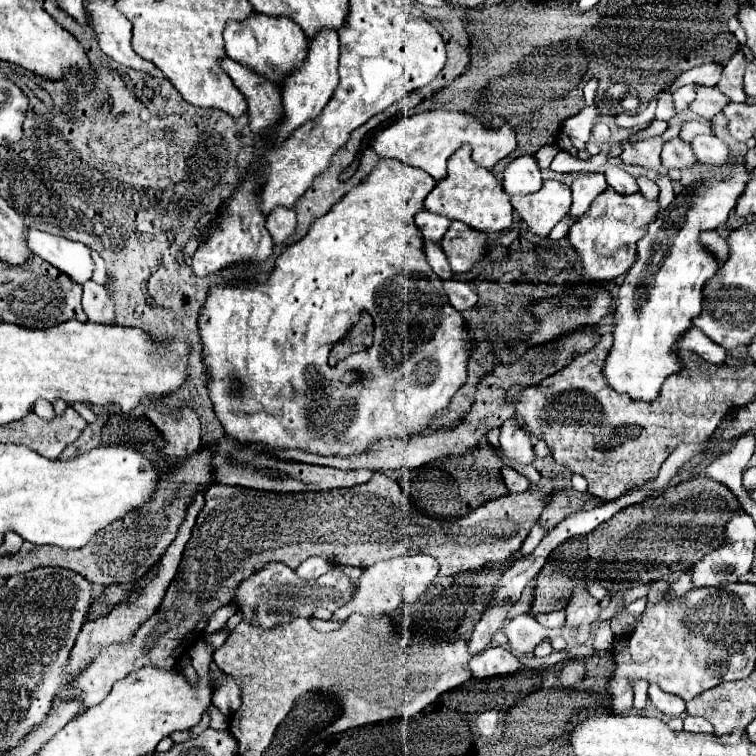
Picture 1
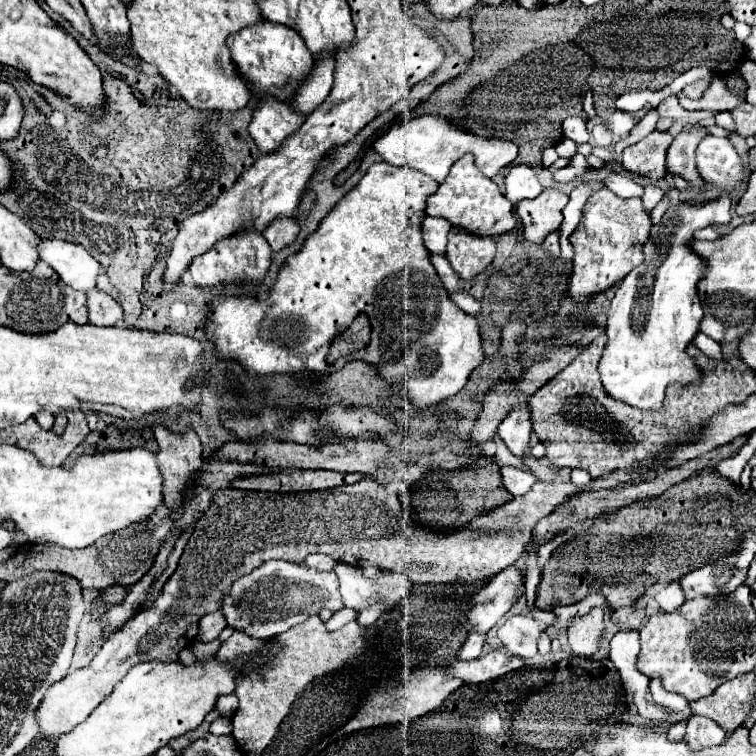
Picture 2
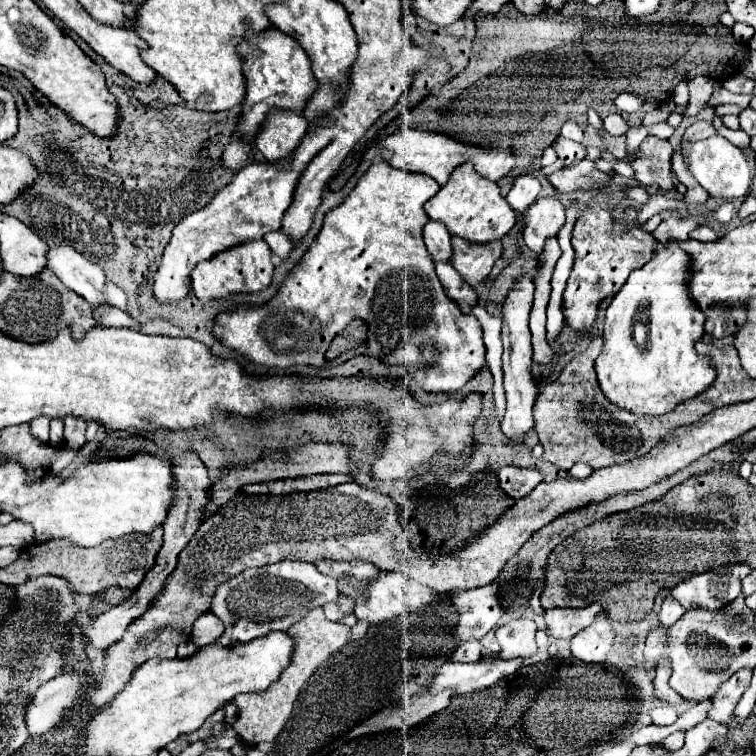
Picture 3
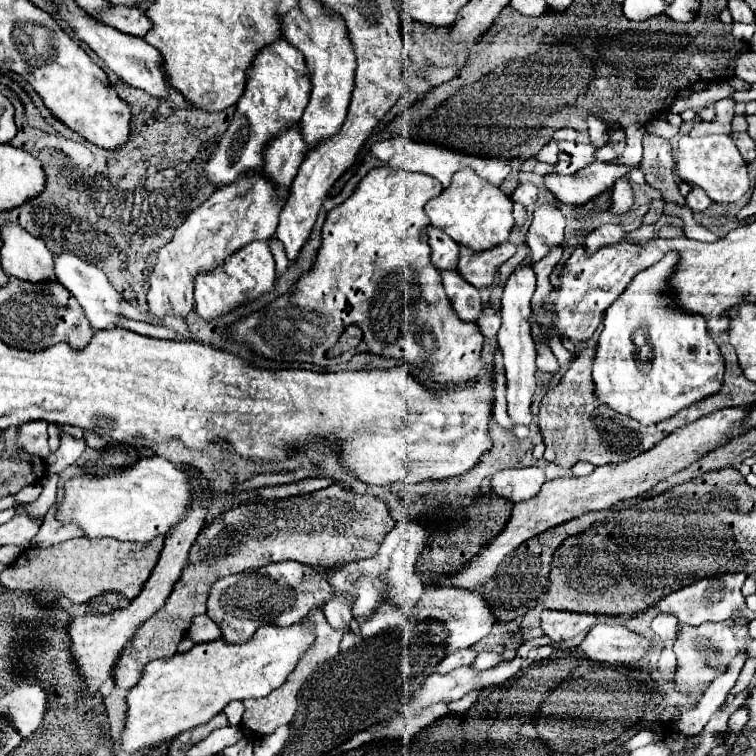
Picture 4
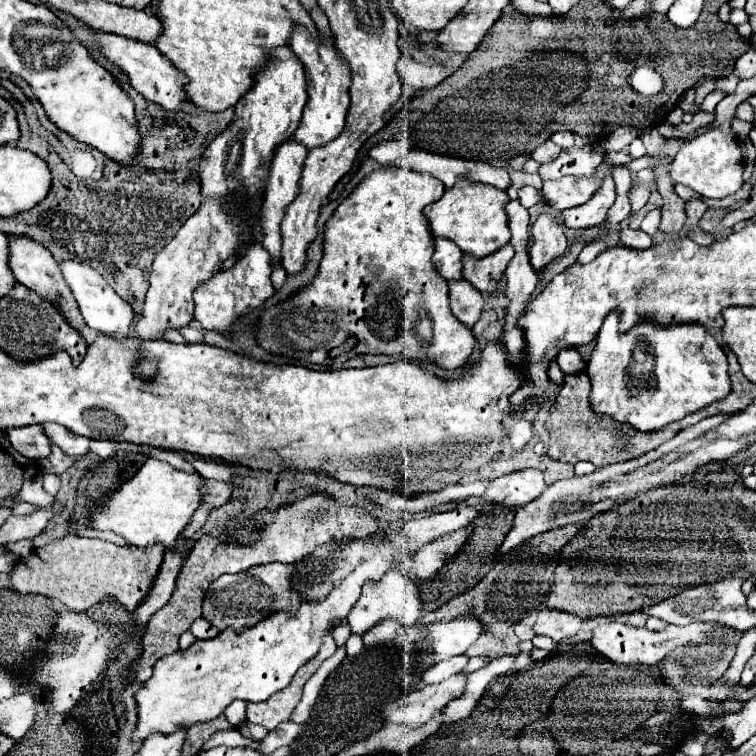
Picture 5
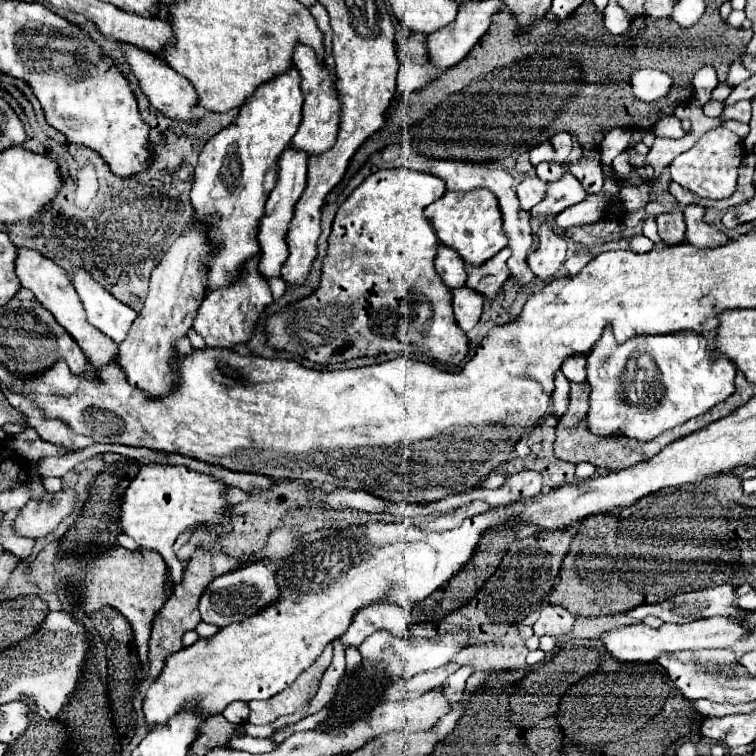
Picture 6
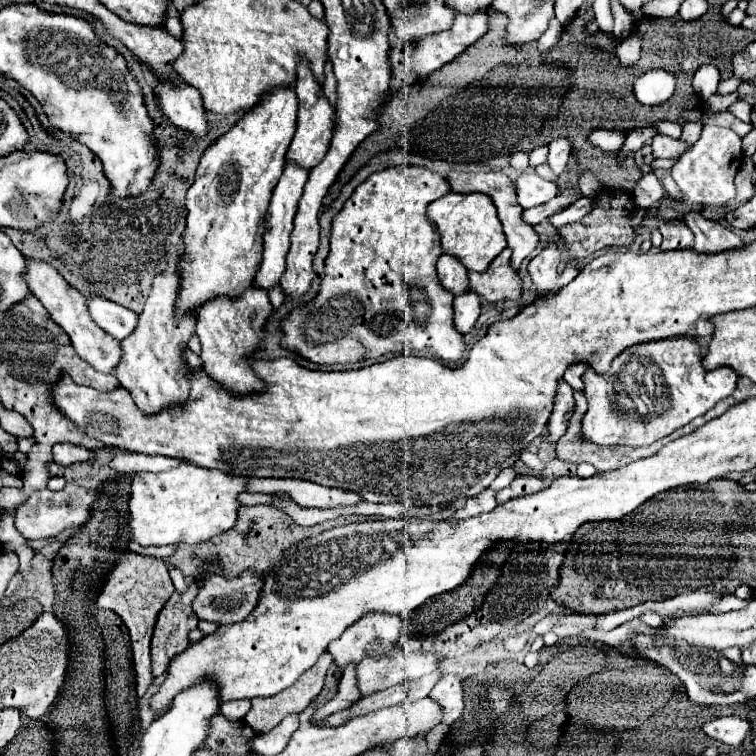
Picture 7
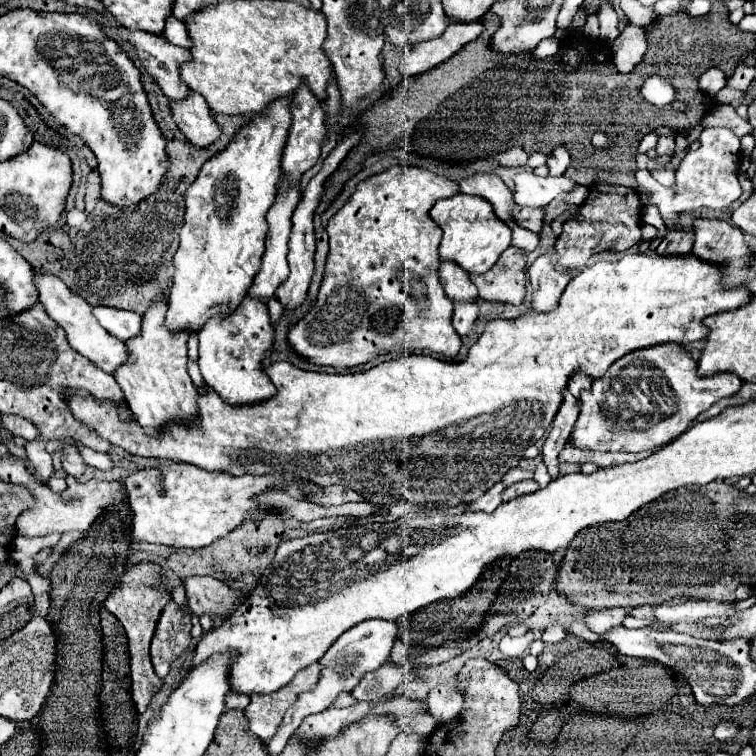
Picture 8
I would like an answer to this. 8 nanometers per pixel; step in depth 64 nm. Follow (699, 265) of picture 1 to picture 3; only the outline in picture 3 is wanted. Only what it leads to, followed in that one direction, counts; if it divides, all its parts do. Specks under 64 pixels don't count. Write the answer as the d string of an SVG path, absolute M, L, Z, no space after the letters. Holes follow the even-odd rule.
M722 204L718 210L706 214L706 216L686 216L682 218L678 212L672 212L670 218L662 220L662 224L652 232L652 236L656 238L656 254L652 254L650 262L646 262L646 266L634 270L626 284L622 286L622 290L612 298L608 310L606 310L606 322L604 322L604 346L600 356L596 358L596 374L598 374L598 382L600 388L604 392L604 396L620 406L626 408L630 412L636 414L648 414L648 416L658 416L658 414L666 414L670 412L676 404L704 392L716 378L716 370L714 364L704 358L698 356L694 352L694 344L698 340L702 340L704 336L704 312L700 310L700 306L690 298L690 288L688 288L688 280L690 280L690 256L680 250L678 240L688 240L688 234L702 226L704 220L718 220L718 222L730 222L734 216L734 206L732 204ZM642 324L644 326L644 340L640 342L636 338L634 328Z

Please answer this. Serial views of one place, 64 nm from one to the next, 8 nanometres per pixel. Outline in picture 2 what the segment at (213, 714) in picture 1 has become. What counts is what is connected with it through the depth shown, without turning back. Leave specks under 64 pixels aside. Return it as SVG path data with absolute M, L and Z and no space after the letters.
M220 716L210 726L209 731L212 734L219 735L230 735L232 733L231 719Z

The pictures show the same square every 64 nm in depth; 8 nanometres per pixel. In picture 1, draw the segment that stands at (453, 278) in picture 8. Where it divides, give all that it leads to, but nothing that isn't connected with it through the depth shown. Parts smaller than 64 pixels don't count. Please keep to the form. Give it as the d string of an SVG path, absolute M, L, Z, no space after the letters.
M420 210L416 214L416 224L418 224L418 228L426 240L440 242L442 236L446 234L448 226L450 226L450 220L442 218L438 214L430 214L430 210Z

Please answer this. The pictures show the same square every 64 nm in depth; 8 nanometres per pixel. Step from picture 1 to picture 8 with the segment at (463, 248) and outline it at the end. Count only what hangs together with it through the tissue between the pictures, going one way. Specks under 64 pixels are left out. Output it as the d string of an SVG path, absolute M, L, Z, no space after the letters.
M510 246L498 262L484 274L472 274L478 296L488 302L520 304L526 296L526 268L528 257L518 248Z

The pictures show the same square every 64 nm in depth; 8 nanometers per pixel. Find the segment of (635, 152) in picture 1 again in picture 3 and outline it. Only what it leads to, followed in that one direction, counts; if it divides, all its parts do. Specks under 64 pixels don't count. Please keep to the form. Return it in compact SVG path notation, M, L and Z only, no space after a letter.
M648 134L642 140L636 154L628 160L628 166L632 166L636 180L640 184L670 190L670 188L674 188L670 156L672 156L670 140Z

